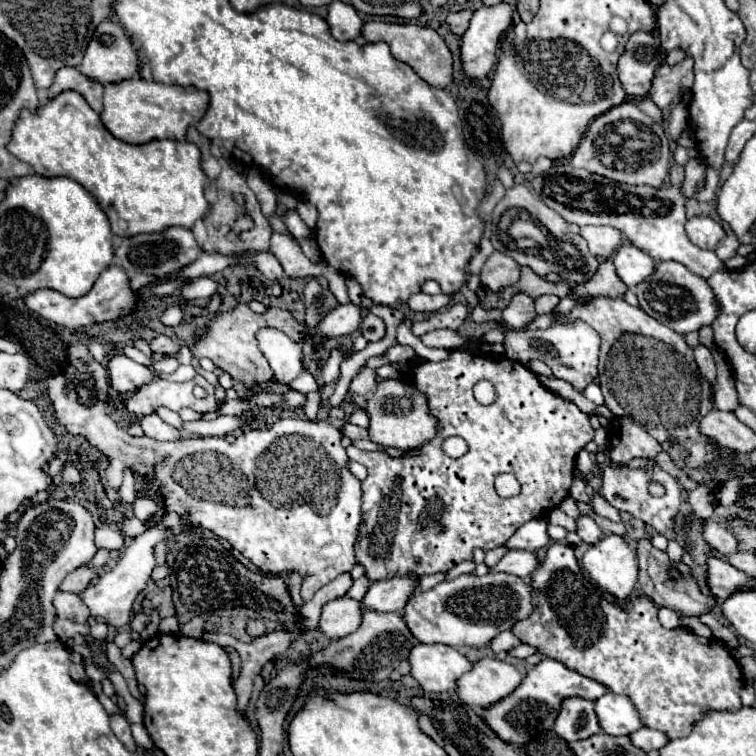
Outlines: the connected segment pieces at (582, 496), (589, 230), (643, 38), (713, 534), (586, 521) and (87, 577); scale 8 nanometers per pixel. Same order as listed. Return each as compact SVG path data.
M575 477L575 479L573 479L573 485L571 485L571 489L569 489L569 495L571 495L573 499L577 499L577 501L589 501L585 487L587 487L587 481Z
M583 227L581 235L589 243L589 251L599 259L609 259L625 241L623 233L613 227Z
M633 33L625 45L625 53L617 63L623 89L631 97L645 97L651 89L653 73L663 63L659 39L655 33Z
M705 523L705 529L703 529L703 537L705 541L717 549L719 553L723 555L733 555L733 553L739 553L739 541L737 537L733 537L727 529L723 529L719 523Z
M581 515L577 521L579 521L579 525L577 525L577 535L579 535L585 543L595 545L597 541L601 541L601 537L605 537L605 533L599 529L599 525L597 525L591 517Z
M83 565L83 567L71 571L71 573L65 577L65 581L61 583L59 589L61 589L61 591L71 591L71 593L81 593L81 591L93 581L93 577L95 577L93 569L89 569L87 565Z

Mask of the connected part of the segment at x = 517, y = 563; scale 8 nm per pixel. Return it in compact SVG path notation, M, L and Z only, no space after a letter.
M515 549L509 551L495 567L491 567L491 571L505 571L505 573L513 573L517 577L527 577L537 569L539 561L535 551L525 551L525 549Z

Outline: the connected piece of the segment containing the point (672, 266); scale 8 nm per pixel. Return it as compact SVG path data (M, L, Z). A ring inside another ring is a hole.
M677 261L659 263L655 275L647 277L641 285L635 287L635 295L647 315L683 335L689 331L699 331L701 327L711 325L717 319L717 297L713 297L707 279L695 275Z

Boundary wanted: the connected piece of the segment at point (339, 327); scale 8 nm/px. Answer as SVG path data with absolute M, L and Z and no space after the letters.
M353 303L337 305L317 323L315 331L321 339L337 339L337 337L353 335L361 325L361 313L363 307L359 305Z

